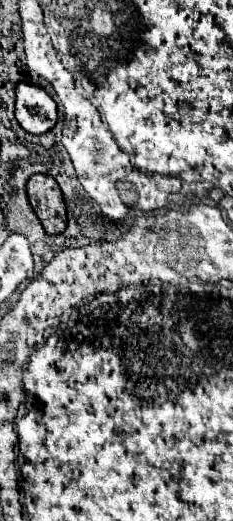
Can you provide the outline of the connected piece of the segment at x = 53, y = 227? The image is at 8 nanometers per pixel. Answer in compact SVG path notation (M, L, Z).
M33 174L27 180L27 196L33 212L47 234L61 234L67 228L65 202L59 184L45 174Z

